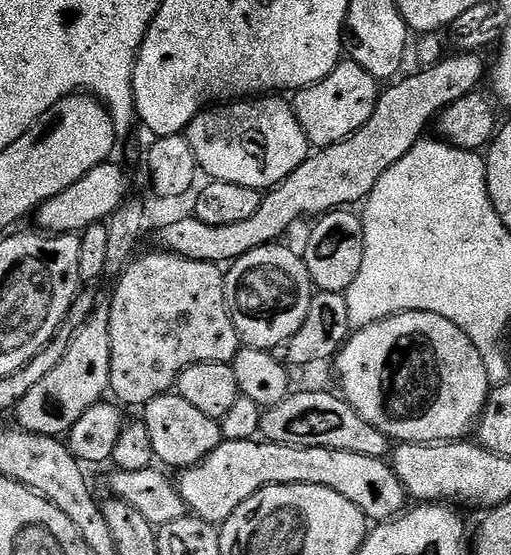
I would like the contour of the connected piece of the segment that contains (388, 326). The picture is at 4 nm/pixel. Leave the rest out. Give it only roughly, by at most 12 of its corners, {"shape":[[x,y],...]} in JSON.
{"shape":[[436,312],[355,329],[341,397],[398,444],[465,439],[492,389]]}

